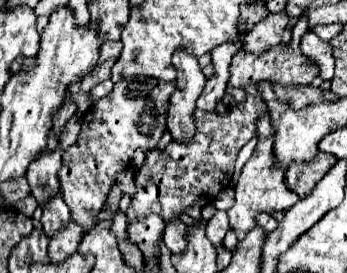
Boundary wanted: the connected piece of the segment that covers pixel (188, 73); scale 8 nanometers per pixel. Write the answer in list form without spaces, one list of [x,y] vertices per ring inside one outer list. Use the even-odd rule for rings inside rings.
[[[175,52],[173,64],[177,70],[177,90],[169,98],[167,128],[173,134],[175,142],[187,142],[191,136],[195,136],[193,110],[197,108],[195,102],[203,92],[207,78],[199,68],[197,58],[189,52]]]

